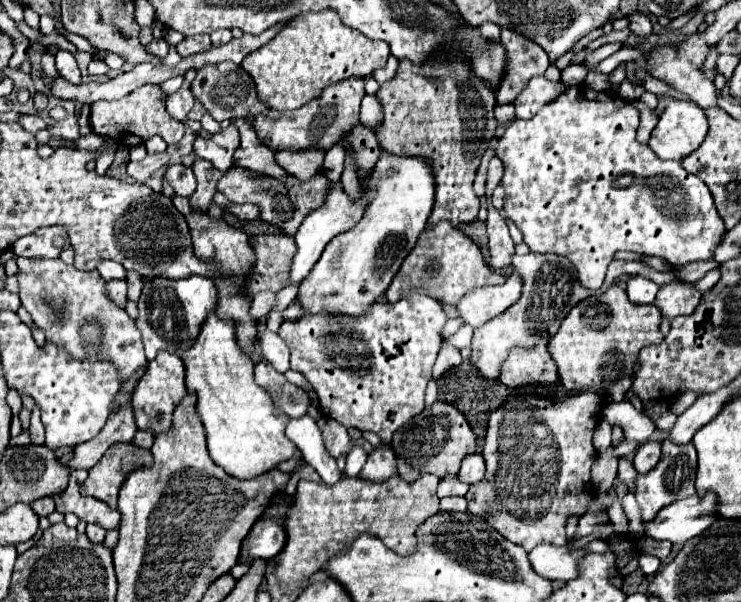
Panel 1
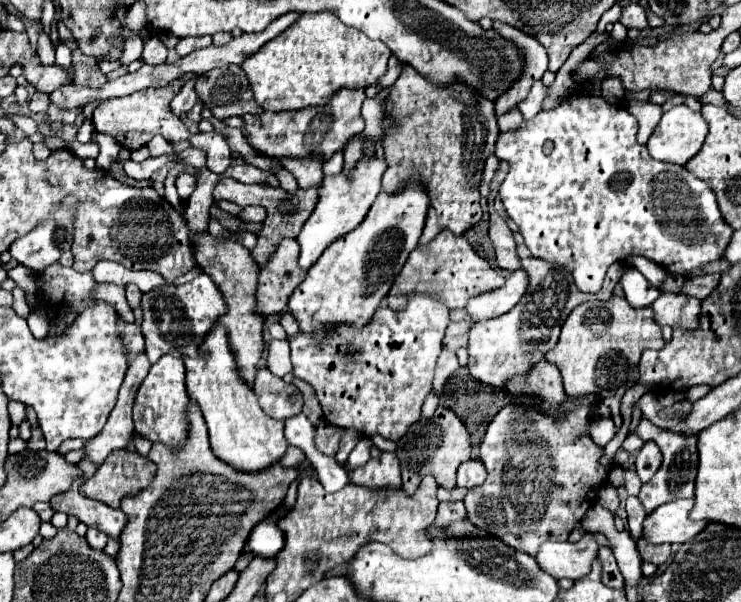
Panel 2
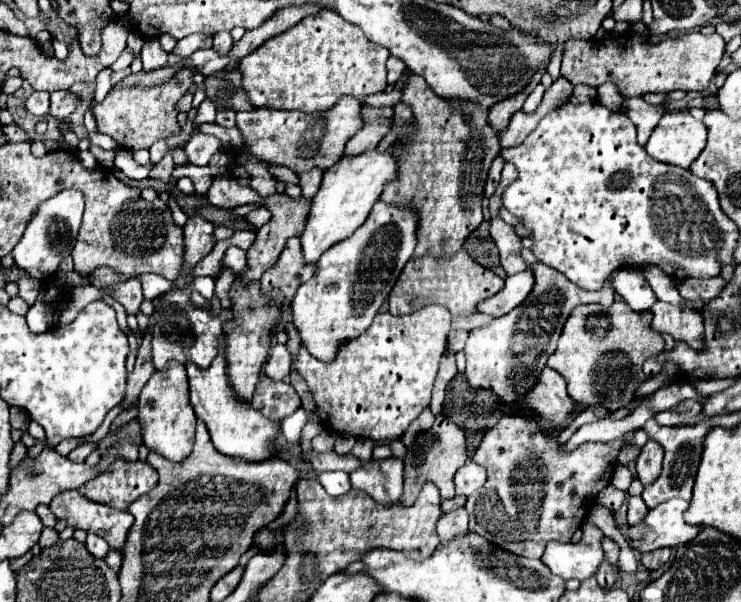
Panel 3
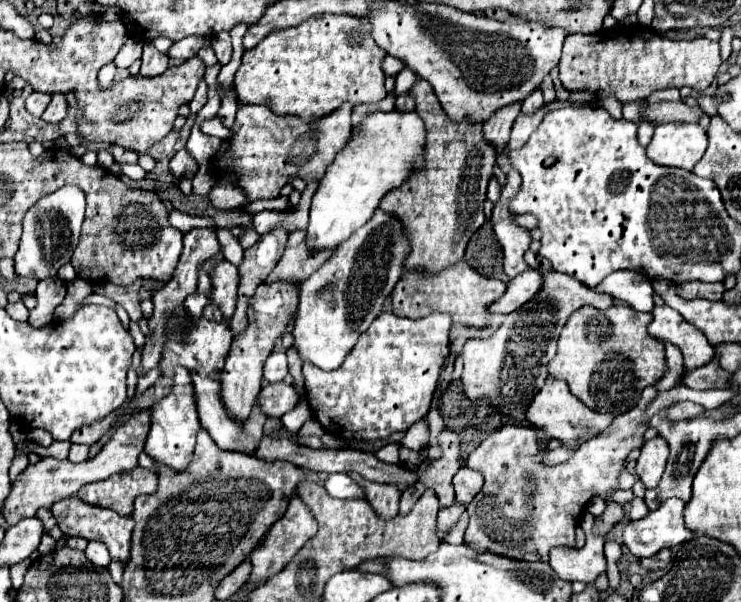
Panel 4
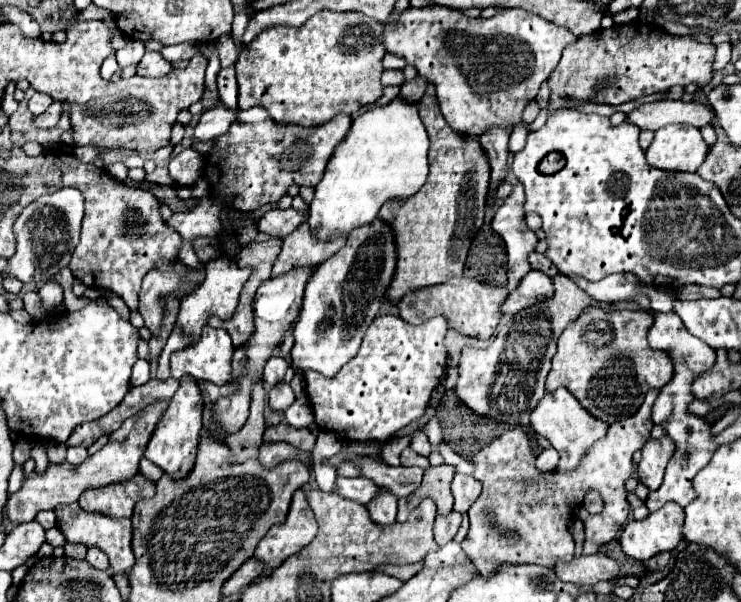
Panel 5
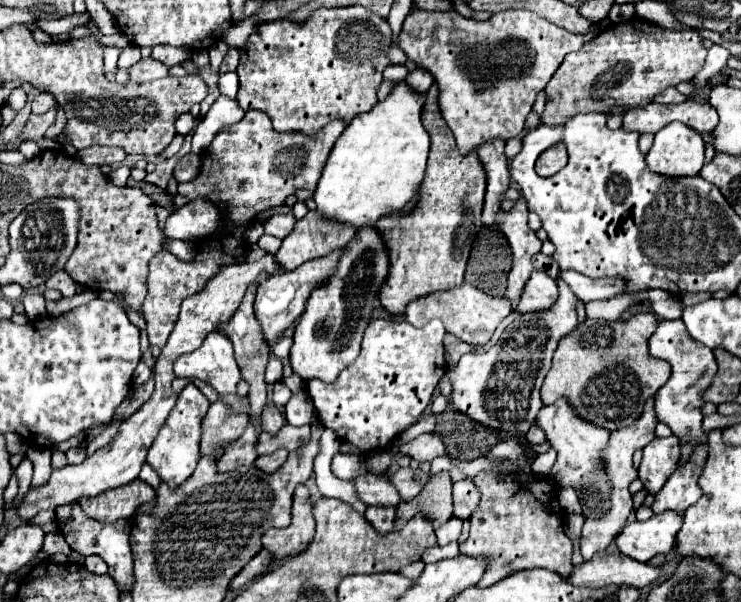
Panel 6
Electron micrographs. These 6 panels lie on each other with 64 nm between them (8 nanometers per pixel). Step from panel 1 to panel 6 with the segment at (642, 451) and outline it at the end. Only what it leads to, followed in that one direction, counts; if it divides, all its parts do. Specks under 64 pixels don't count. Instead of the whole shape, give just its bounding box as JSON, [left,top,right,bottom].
[638,438,678,494]

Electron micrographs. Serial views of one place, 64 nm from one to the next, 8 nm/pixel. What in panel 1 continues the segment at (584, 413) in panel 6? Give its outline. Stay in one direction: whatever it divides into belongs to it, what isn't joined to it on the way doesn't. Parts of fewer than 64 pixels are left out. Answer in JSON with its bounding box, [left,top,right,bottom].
[548,284,662,402]

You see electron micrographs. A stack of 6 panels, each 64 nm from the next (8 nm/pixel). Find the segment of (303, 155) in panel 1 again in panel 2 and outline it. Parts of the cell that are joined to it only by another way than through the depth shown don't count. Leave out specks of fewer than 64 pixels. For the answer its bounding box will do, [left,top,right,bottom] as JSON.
[280,158,322,189]

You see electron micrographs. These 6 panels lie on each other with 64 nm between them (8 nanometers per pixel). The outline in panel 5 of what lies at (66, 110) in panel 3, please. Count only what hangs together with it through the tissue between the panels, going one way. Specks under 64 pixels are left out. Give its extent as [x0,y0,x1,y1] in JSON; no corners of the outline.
[34,102,62,128]

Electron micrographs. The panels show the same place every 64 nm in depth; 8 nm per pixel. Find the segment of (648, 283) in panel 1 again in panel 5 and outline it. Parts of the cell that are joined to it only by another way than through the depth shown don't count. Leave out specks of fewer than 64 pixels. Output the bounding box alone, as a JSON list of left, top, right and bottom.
[570,274,650,310]

